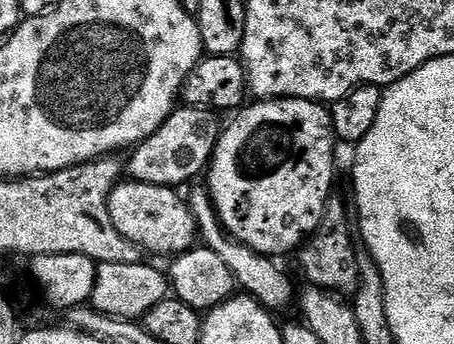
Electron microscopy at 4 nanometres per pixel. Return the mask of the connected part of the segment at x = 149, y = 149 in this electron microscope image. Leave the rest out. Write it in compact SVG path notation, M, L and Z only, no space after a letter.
M175 107L167 120L129 153L129 179L177 189L178 184L196 179L201 172L203 175L207 171L220 135L220 123L218 124L214 116L217 115L208 108Z

